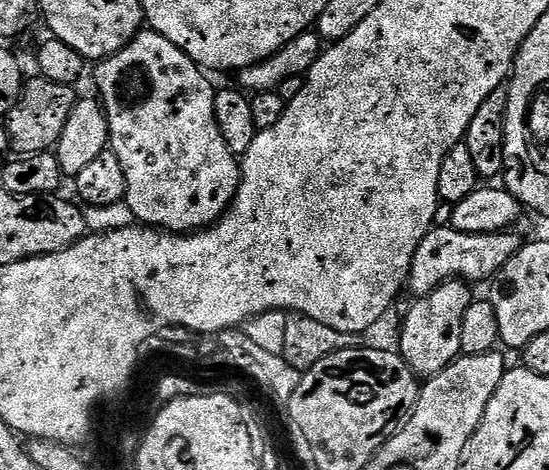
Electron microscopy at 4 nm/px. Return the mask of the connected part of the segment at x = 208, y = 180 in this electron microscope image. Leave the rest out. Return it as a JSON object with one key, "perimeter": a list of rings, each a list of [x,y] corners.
{"perimeter":[[[151,29],[141,30],[132,40],[118,53],[114,53],[109,59],[101,59],[95,64],[96,67],[96,91],[101,107],[104,108],[104,119],[108,122],[108,134],[111,136],[110,149],[118,157],[122,165],[122,173],[126,173],[126,193],[124,198],[130,209],[133,210],[133,217],[146,227],[159,227],[162,231],[173,233],[191,233],[206,227],[211,227],[225,211],[232,205],[232,198],[236,195],[236,190],[240,184],[240,163],[234,153],[222,141],[222,133],[218,133],[218,121],[214,121],[214,97],[217,88],[212,87],[212,83],[207,74],[197,63],[178,45],[170,45],[166,37],[162,37],[157,31]]]}

